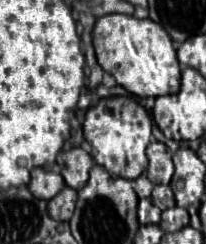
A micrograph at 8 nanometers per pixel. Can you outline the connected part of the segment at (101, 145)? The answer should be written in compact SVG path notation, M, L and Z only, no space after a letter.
M111 96L87 110L83 134L91 144L91 156L111 176L135 180L147 168L145 148L151 142L151 116L133 96Z

